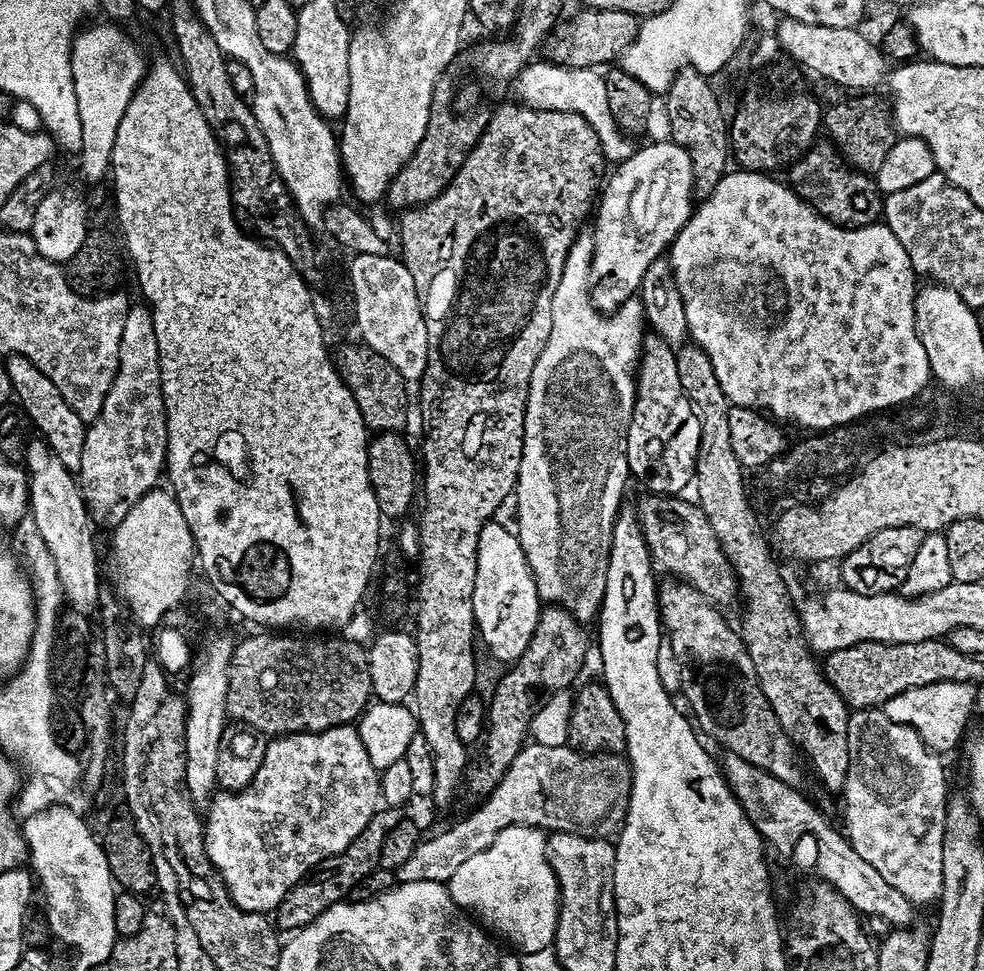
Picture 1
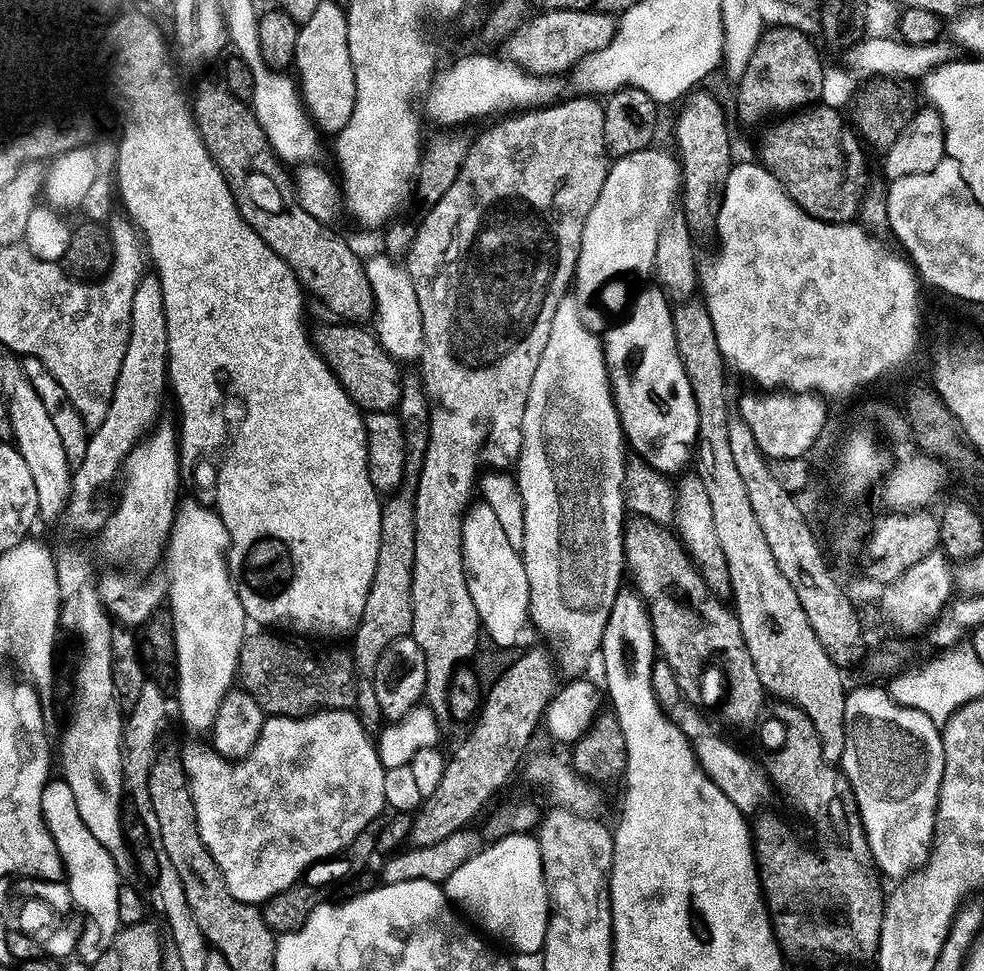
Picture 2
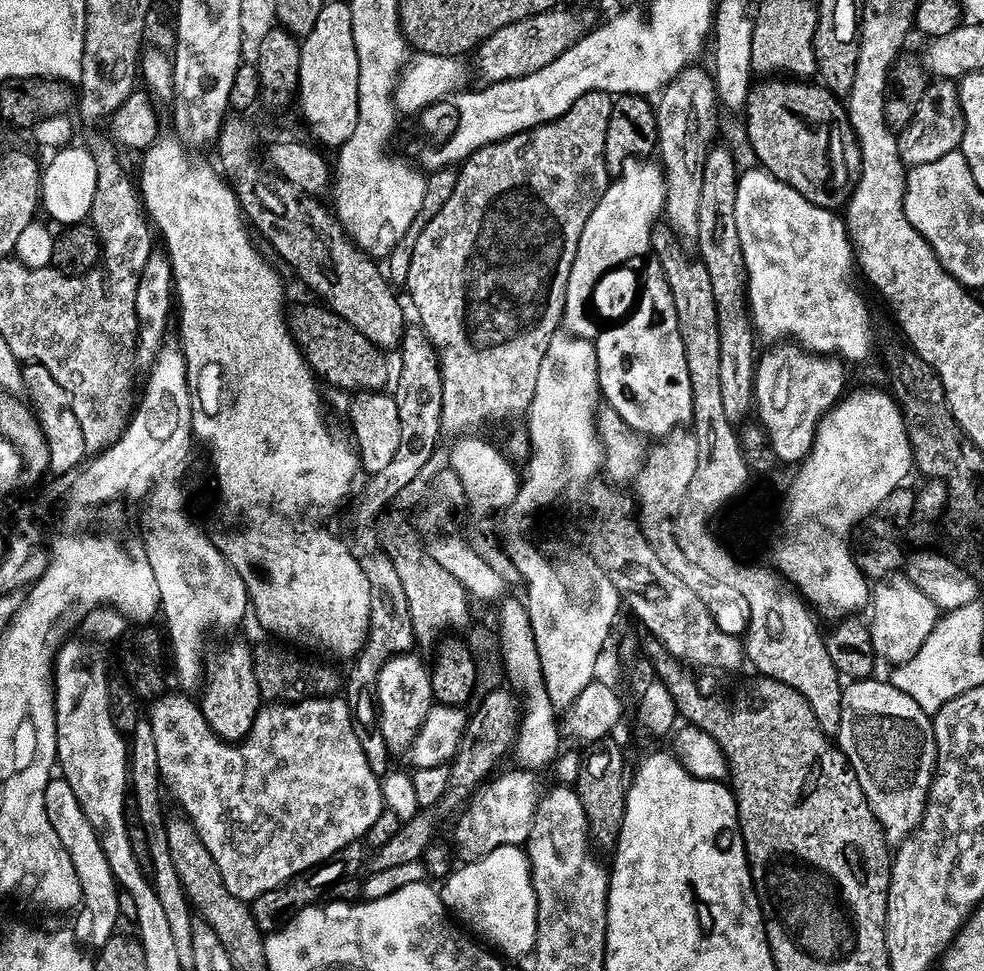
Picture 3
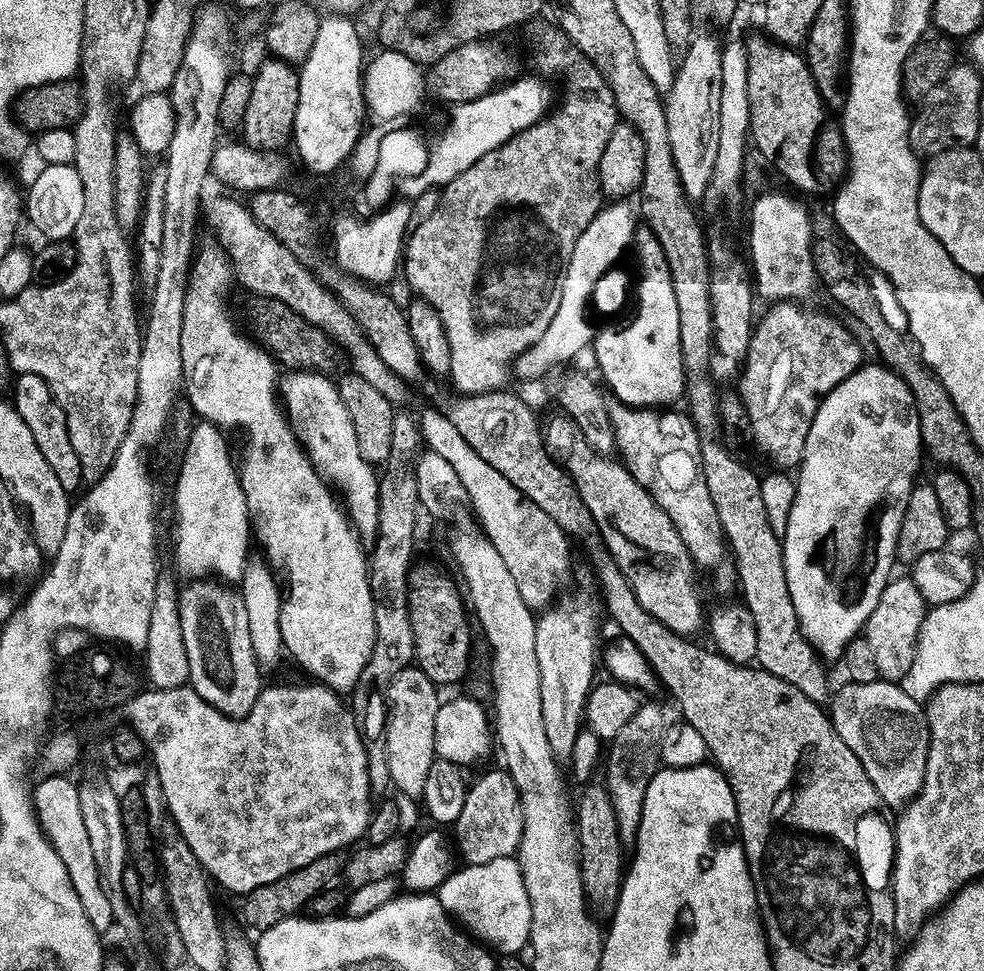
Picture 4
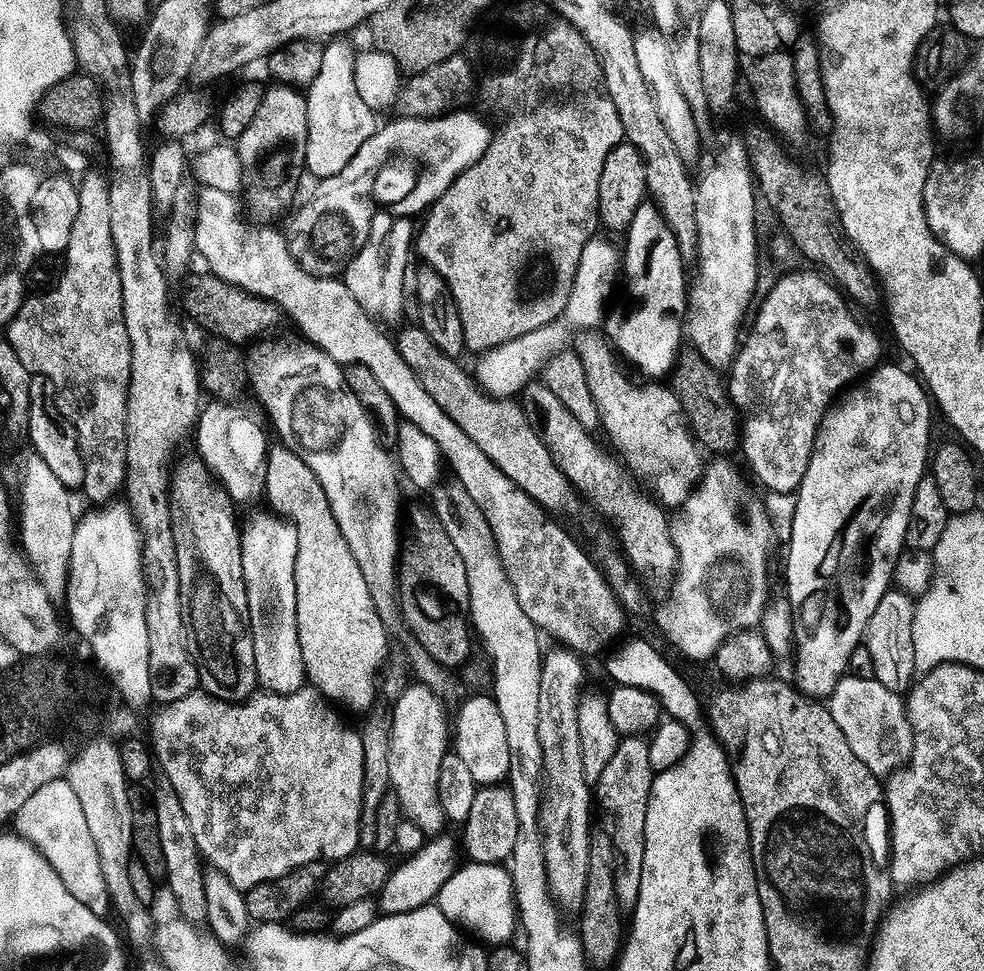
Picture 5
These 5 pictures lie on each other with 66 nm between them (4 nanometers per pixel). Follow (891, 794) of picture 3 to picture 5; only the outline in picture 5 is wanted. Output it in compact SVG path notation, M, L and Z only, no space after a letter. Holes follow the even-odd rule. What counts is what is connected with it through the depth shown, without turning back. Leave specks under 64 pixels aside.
M851 674L841 676L826 707L834 722L838 722L838 730L842 730L850 750L854 750L878 778L899 772L912 757L914 738L905 701L899 693L887 690L876 679L864 680Z

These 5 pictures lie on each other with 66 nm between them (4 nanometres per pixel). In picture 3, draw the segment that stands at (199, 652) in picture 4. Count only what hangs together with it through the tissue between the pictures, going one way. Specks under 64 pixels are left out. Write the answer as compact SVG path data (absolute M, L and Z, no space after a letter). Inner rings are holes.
M228 644L216 658L207 665L206 675L202 680L204 698L199 699L199 706L204 711L206 722L222 739L239 742L252 729L254 718L262 707L262 697L255 677L253 649L244 644Z

